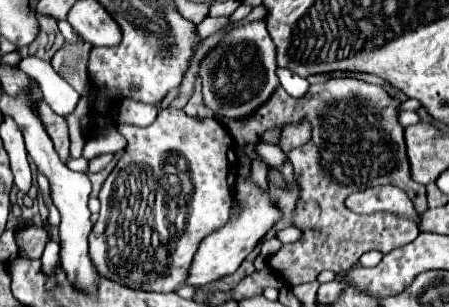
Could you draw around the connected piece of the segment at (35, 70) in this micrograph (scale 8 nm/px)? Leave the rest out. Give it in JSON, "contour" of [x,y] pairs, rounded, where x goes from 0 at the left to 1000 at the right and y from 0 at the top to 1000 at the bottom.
{"contour":[[[58,182],[45,195],[40,208],[58,241],[67,241],[71,254],[85,261],[89,293],[98,306],[98,332],[138,384],[156,378],[174,332],[178,332],[178,306],[147,267],[138,261],[111,215],[111,202],[98,202],[80,182]]]}

